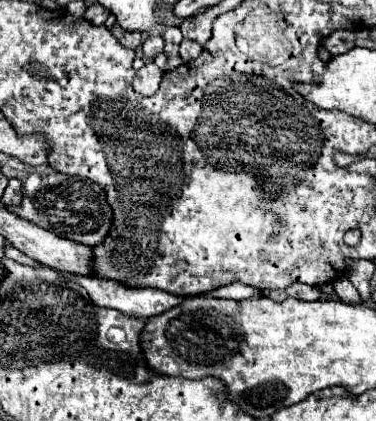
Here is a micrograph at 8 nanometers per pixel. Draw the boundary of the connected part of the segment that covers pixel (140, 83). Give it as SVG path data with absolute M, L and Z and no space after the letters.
M147 62L141 70L137 70L135 78L133 78L133 90L141 96L153 96L159 88L163 70L159 70L153 62Z

